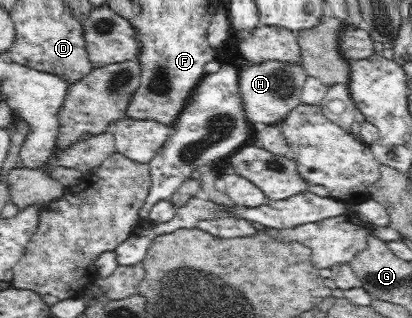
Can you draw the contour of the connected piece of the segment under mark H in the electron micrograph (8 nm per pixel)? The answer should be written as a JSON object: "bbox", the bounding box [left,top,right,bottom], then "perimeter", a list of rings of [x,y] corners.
{"bbox":[238,61,307,127],"perimeter":[[[267,61],[261,64],[245,63],[245,69],[239,71],[238,88],[241,106],[244,109],[247,122],[258,127],[281,123],[290,111],[302,103],[301,90],[307,76],[302,64],[287,64],[279,61]]]}

